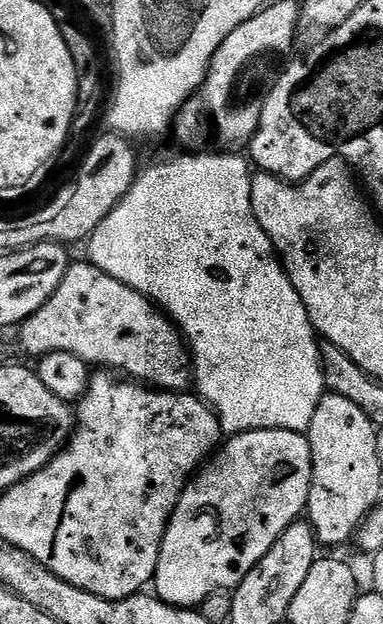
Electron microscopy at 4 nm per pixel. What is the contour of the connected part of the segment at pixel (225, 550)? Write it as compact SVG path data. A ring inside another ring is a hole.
M248 430L246 434L234 434L228 439L198 469L197 473L190 478L185 490L179 496L179 504L173 510L171 520L165 529L163 544L159 552L159 564L157 565L157 577L155 579L156 597L163 599L172 606L187 606L190 608L200 607L203 600L211 596L216 590L233 590L267 556L267 552L279 540L279 536L287 529L292 522L302 517L303 511L309 505L309 489L311 488L311 476L313 475L313 457L311 456L311 444L308 437L300 430Z

